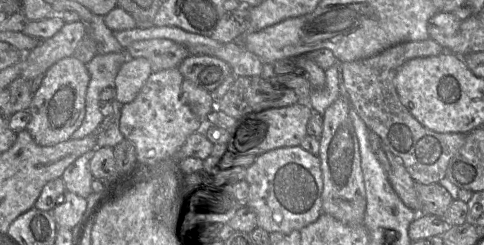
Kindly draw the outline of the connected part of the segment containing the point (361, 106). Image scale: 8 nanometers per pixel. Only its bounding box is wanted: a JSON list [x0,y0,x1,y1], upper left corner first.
[339,41,465,183]

